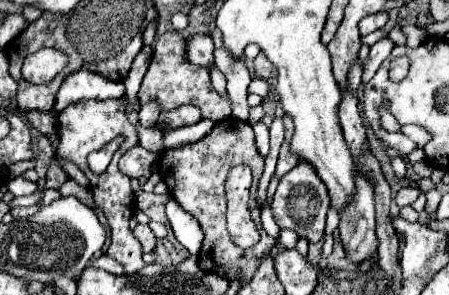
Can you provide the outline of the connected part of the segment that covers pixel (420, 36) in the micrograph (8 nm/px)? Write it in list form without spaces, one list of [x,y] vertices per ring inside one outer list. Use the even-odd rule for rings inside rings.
[[[404,25],[402,31],[404,31],[406,37],[408,37],[408,43],[406,43],[408,47],[418,47],[418,45],[422,45],[422,43],[428,39],[426,29],[422,29],[422,27],[418,27],[418,25]]]

